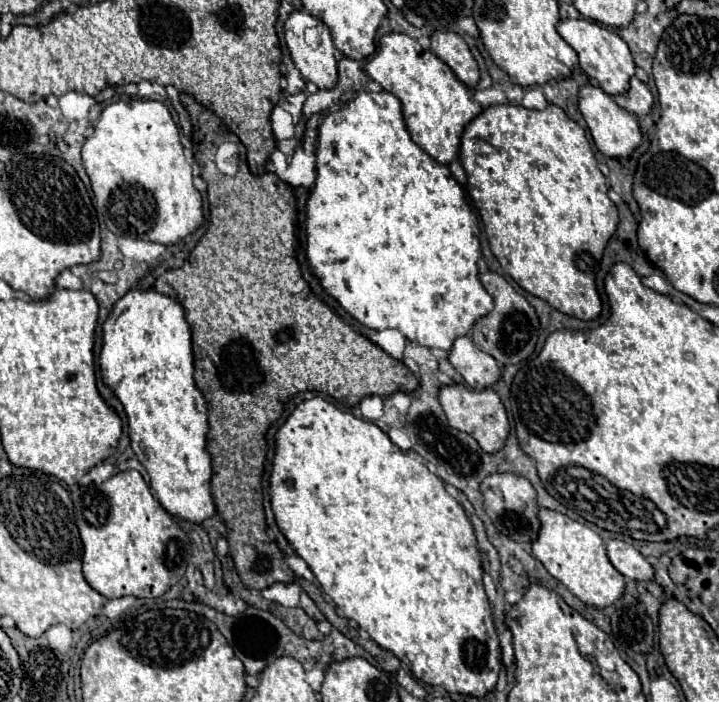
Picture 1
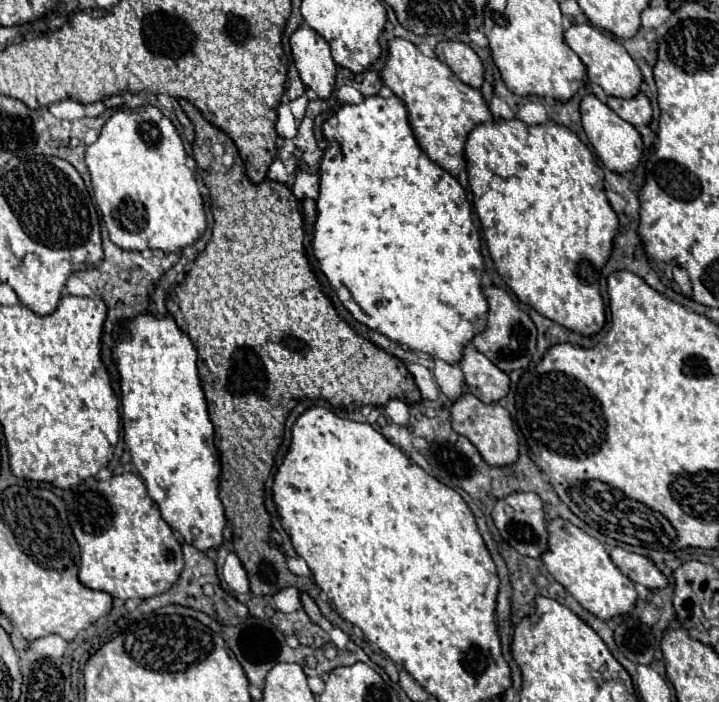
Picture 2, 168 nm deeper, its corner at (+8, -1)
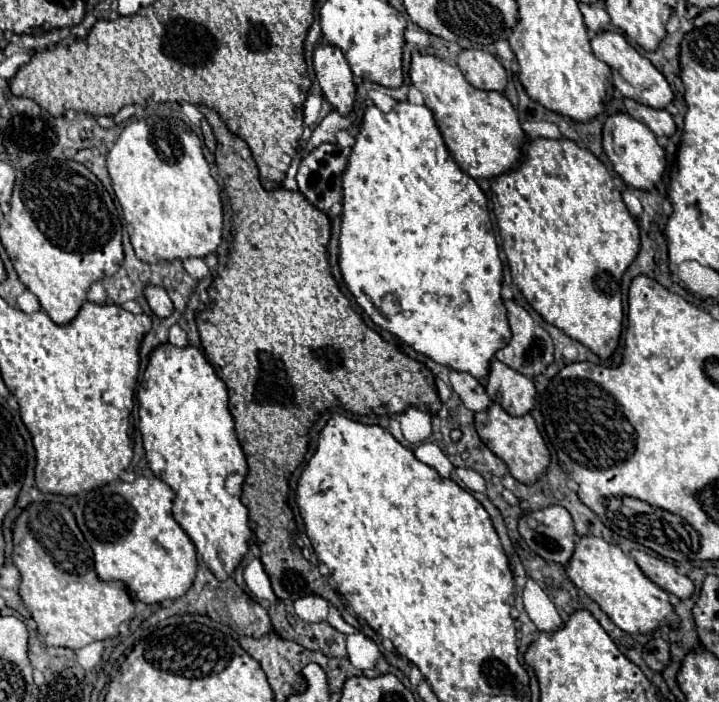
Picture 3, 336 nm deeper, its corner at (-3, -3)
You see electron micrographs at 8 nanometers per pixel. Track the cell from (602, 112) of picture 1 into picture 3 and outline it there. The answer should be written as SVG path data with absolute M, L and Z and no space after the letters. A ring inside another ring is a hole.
M618 113L618 115L612 115L606 119L602 137L604 137L604 141L602 141L604 151L606 151L614 171L624 179L624 183L628 187L648 191L662 179L664 169L666 169L666 153L658 145L656 135L644 123L632 119L626 113Z

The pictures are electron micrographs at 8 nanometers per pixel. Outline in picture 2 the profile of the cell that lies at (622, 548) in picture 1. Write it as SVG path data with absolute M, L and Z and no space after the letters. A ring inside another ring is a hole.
M611 547L609 557L615 563L615 567L629 577L633 583L641 583L647 589L661 589L667 585L667 579L663 573L655 567L655 563L643 555L625 551L621 547Z

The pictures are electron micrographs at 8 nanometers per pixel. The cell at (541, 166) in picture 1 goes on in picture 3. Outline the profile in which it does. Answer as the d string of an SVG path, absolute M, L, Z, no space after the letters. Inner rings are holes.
M538 137L528 141L522 165L494 177L490 185L502 249L510 263L514 285L520 287L526 301L548 325L580 341L600 359L610 359L618 349L624 319L620 281L638 255L640 231L604 163L570 139Z

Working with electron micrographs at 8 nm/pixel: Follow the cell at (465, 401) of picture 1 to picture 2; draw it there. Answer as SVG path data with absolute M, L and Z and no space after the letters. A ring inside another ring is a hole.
M465 393L451 405L451 425L453 429L467 437L481 453L489 465L511 465L519 453L519 439L513 431L513 421L499 403L481 403L475 395Z

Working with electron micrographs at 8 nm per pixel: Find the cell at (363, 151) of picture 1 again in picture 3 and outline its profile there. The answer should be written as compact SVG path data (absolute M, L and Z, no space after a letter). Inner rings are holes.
M410 101L398 103L390 113L382 113L378 107L368 107L362 119L362 129L356 137L356 145L352 147L352 155L348 159L348 167L344 171L344 207L342 207L342 233L340 233L340 269L342 277L350 289L350 293L356 297L358 305L370 315L370 319L390 331L392 335L400 337L404 343L414 347L418 353L424 353L432 361L446 365L456 371L470 373L476 379L486 379L490 371L490 361L498 349L502 349L512 333L508 327L508 315L506 307L500 297L502 289L502 261L498 257L498 245L496 245L496 235L492 229L490 221L490 211L488 211L488 199L484 191L478 187L478 183L464 173L458 163L454 161L452 153L448 151L436 121L434 113L426 105L414 105Z

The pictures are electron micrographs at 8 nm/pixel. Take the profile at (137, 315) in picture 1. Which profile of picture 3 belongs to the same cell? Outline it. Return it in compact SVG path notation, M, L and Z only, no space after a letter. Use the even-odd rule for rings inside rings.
M160 345L152 351L142 383L138 387L140 403L140 431L146 449L146 459L152 473L176 491L172 515L178 525L190 535L198 553L218 581L232 577L242 557L248 551L252 537L248 509L240 501L242 483L248 473L244 451L236 439L234 419L228 409L228 389L216 375L214 367L196 347L178 349L174 345Z

